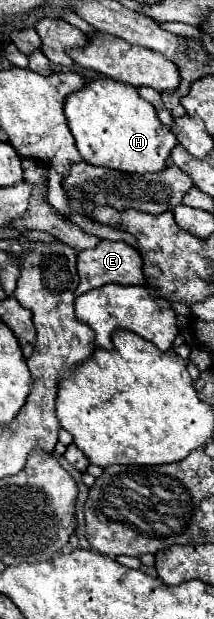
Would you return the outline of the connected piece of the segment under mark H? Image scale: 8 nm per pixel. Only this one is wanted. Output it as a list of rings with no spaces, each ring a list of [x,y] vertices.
[[[114,79],[90,81],[66,99],[68,127],[86,163],[104,165],[124,173],[158,173],[166,169],[172,147],[178,143],[174,133],[156,115],[156,109],[138,97],[136,87]]]

